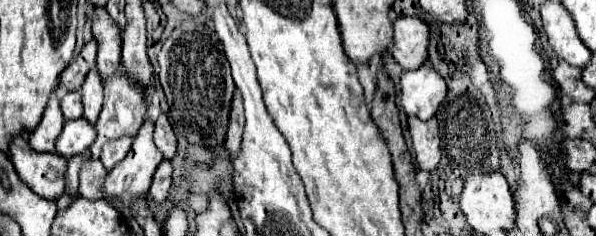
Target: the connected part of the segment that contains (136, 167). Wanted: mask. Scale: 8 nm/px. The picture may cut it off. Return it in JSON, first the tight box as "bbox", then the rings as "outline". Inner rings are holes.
{"bbox":[105,118,163,218],"outline":[[[153,118],[145,120],[133,140],[129,154],[111,170],[105,180],[105,198],[119,196],[125,202],[123,218],[131,218],[131,198],[137,194],[147,194],[151,178],[163,160],[163,154],[153,142],[153,124]]]}

